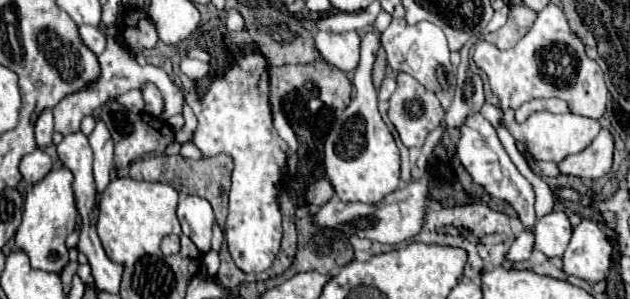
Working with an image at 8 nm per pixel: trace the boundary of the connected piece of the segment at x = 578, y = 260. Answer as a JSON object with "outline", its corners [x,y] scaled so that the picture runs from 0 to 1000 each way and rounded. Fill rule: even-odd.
{"outline":[[[925,732],[916,759],[910,759],[906,813],[890,860],[890,906],[935,946],[948,946],[967,913],[970,839],[973,826],[948,739]]]}

